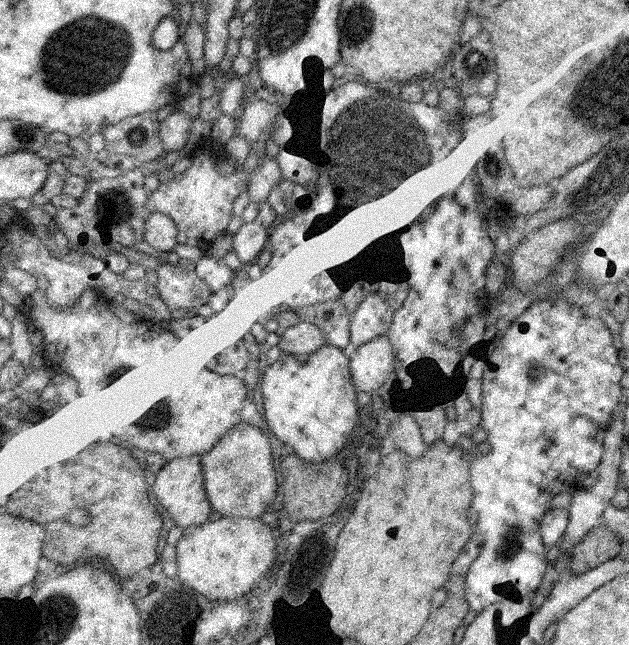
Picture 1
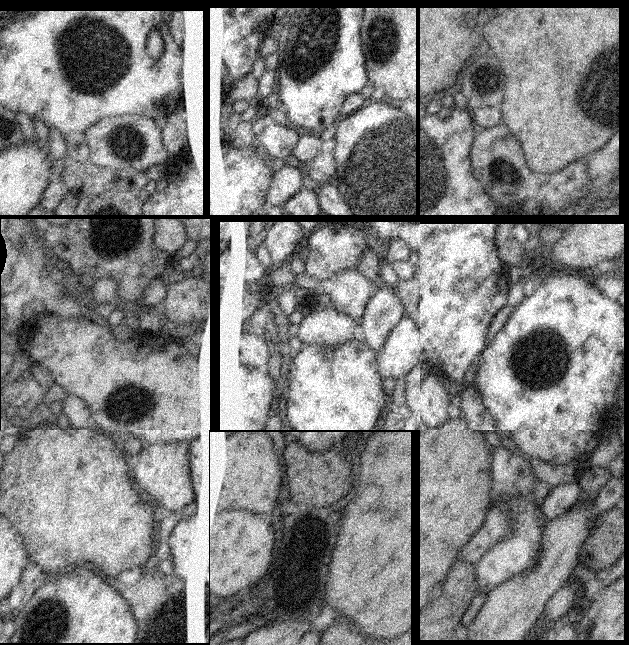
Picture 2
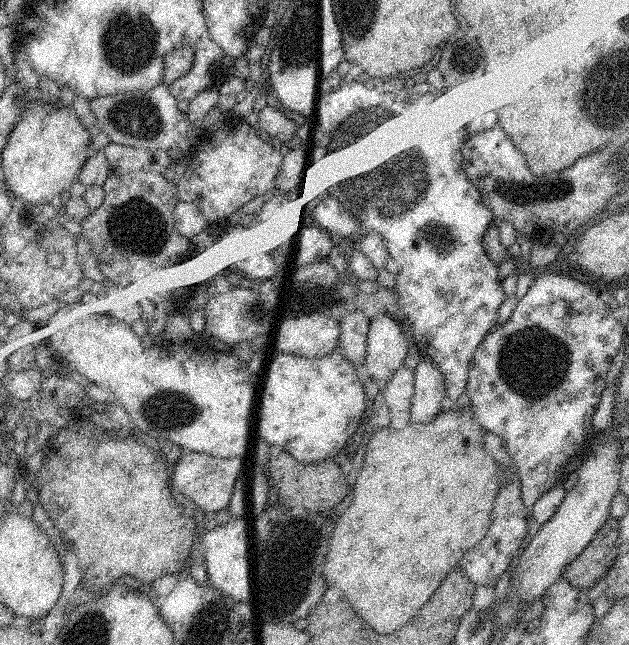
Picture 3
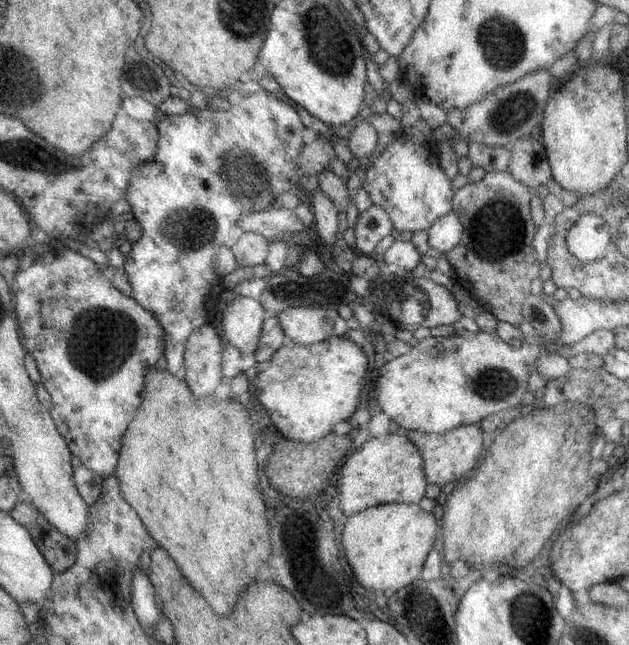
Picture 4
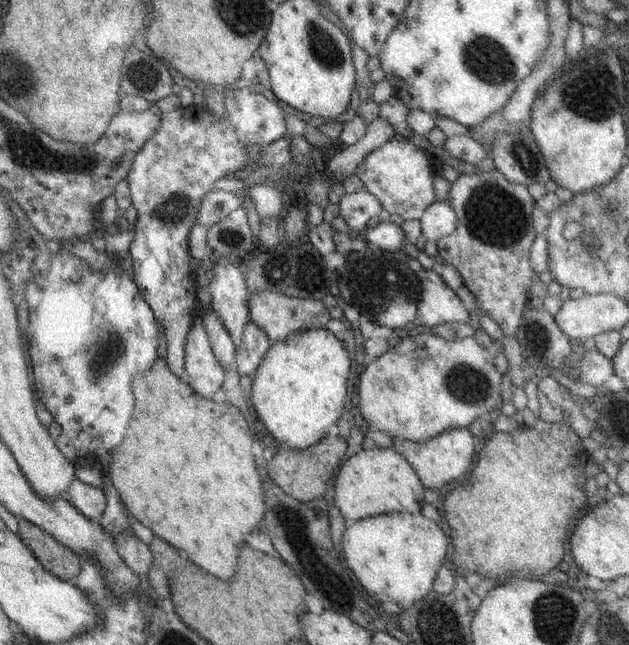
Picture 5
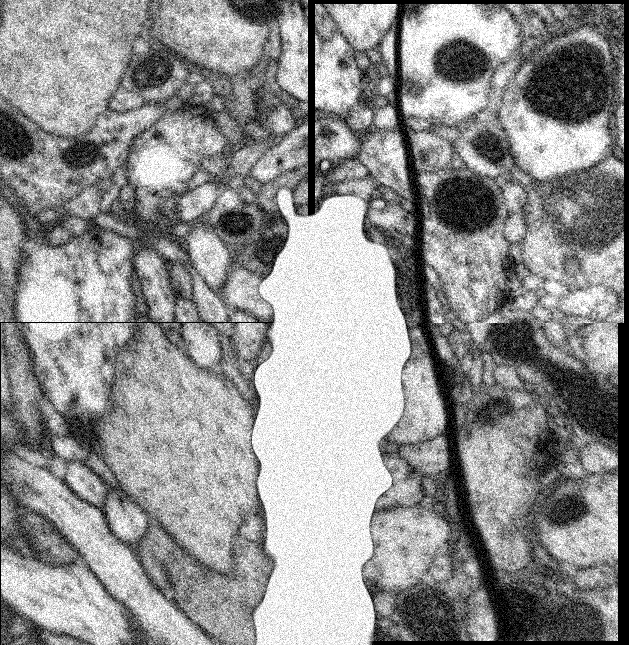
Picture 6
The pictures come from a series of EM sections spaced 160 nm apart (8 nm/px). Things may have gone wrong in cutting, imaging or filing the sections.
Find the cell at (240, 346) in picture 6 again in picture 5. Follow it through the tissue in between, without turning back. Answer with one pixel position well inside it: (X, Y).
(251, 348)

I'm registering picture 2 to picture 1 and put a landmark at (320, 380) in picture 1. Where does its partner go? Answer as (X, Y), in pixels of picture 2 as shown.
(339, 372)

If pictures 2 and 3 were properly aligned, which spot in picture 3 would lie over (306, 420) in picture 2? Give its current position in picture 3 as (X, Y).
(271, 429)

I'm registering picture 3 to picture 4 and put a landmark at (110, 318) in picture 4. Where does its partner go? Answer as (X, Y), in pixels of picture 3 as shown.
(522, 338)

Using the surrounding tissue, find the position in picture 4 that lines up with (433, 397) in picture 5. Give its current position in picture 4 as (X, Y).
(449, 391)

